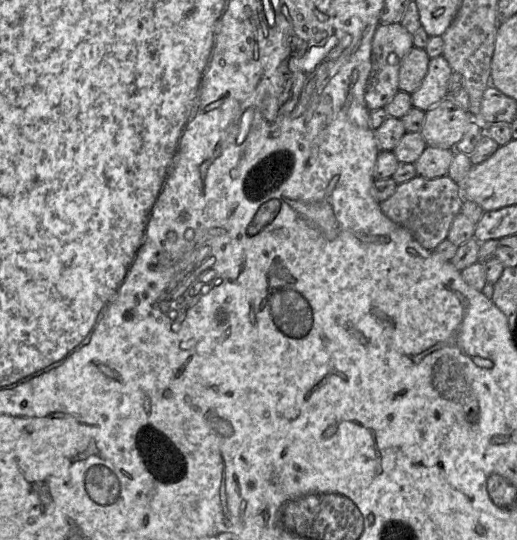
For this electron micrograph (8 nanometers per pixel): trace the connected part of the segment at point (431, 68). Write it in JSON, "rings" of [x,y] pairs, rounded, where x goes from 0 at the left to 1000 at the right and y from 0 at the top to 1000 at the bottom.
{"rings":[[[857,102],[834,107],[814,157],[795,172],[797,196],[824,207],[865,181],[865,159],[874,133],[874,126]]]}

